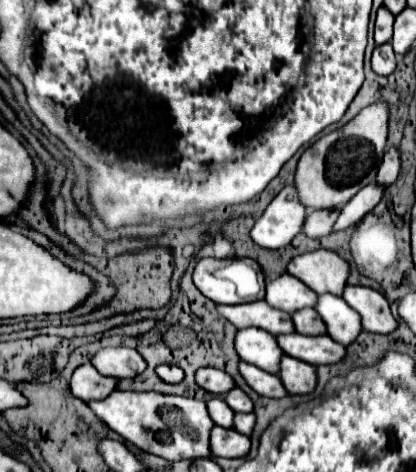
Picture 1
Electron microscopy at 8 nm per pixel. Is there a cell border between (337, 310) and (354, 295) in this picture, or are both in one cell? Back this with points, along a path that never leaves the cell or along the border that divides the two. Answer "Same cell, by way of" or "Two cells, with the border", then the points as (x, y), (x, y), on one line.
Two cells, with the border (341, 296), (345, 303), (350, 308), (353, 308), (357, 315), (361, 316), (361, 327), (363, 330)

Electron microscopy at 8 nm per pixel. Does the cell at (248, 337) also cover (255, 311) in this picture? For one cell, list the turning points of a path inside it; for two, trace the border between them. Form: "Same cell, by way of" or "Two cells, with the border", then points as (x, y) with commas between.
Two cells, with the border (237, 329), (242, 329), (245, 327), (262, 328), (262, 330), (266, 330), (266, 332), (269, 332), (270, 334), (273, 334), (276, 337)

